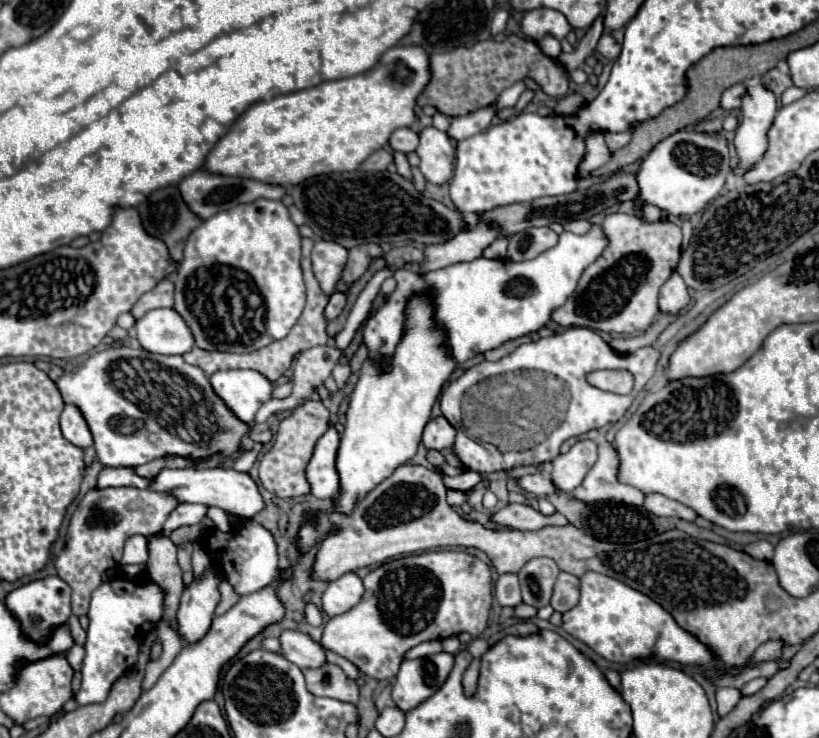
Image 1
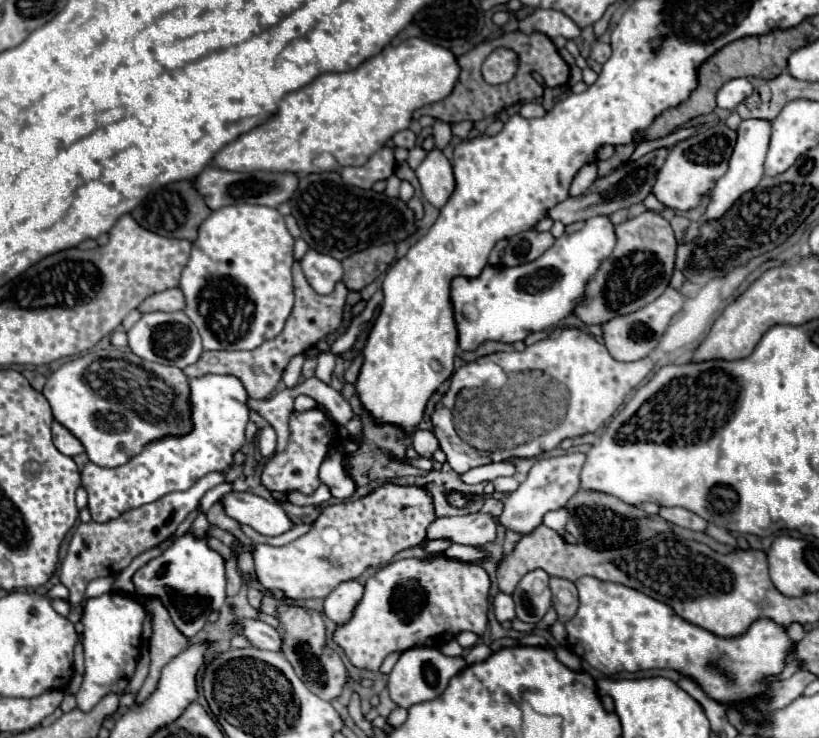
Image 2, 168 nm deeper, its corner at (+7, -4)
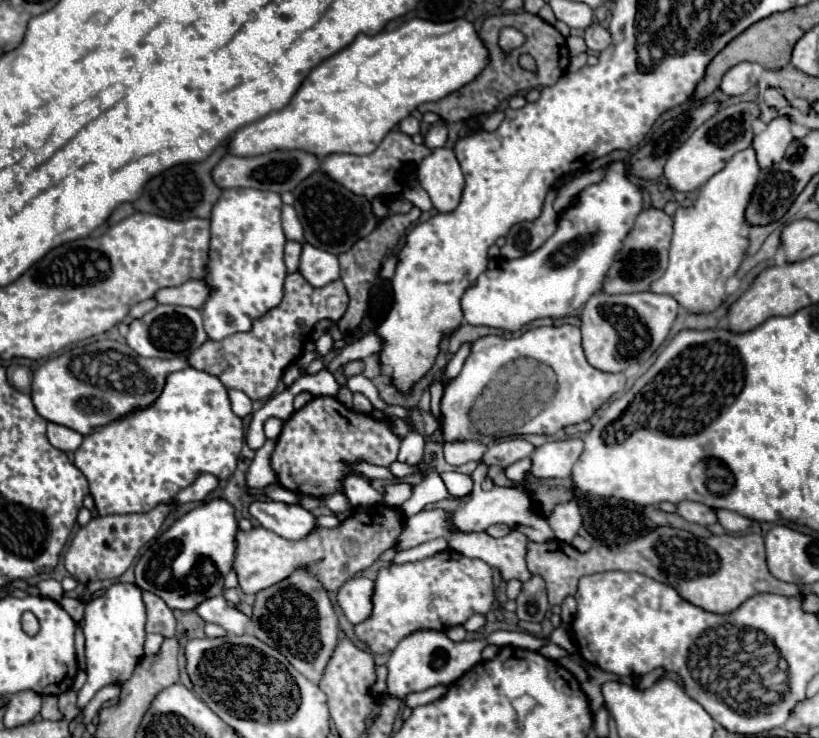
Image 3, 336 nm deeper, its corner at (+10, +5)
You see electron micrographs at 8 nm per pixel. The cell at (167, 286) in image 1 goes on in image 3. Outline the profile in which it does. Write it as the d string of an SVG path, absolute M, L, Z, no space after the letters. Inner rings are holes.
M188 280L182 286L176 288L162 288L156 294L158 304L178 304L178 306L190 306L196 310L202 310L204 302L210 296L210 288L204 280Z

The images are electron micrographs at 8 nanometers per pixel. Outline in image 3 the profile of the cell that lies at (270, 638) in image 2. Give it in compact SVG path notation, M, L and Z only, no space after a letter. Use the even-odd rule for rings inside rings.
M222 594L200 602L194 608L194 612L204 622L218 624L218 626L222 626L222 628L226 628L228 632L234 632L234 634L244 634L244 628L250 622L250 618L244 616L236 606L232 606L230 602L226 602L226 598Z

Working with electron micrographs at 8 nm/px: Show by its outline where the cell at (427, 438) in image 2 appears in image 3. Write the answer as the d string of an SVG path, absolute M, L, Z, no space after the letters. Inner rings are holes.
M410 432L404 440L402 440L402 446L400 446L400 452L398 452L398 460L400 462L406 462L406 464L418 464L424 456L424 436L422 434L416 434L416 432Z

